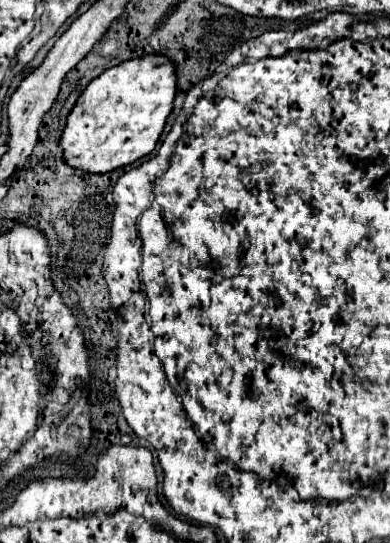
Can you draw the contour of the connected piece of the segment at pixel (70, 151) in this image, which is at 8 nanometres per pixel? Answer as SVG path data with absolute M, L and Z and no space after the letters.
M143 55L103 71L97 79L87 85L87 89L81 93L67 117L67 125L63 127L59 139L59 147L63 149L63 161L69 167L81 169L85 173L109 173L149 155L155 149L155 143L171 113L175 87L175 65L163 55Z

